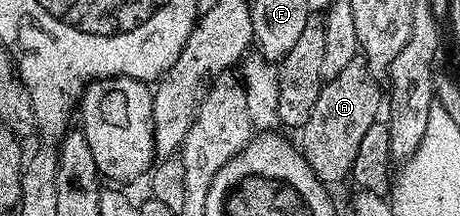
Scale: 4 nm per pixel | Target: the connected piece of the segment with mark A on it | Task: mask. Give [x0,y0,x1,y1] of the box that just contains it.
[301,55,381,187]

